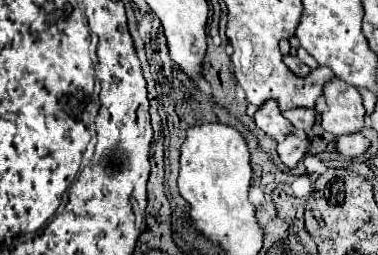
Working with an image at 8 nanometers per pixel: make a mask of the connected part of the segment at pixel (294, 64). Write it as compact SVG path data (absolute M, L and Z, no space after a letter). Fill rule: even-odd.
M284 56L284 62L286 62L286 66L296 74L296 76L300 76L300 78L304 78L304 76L308 76L308 72L310 72L310 68L306 66L306 64L302 64L296 56Z

